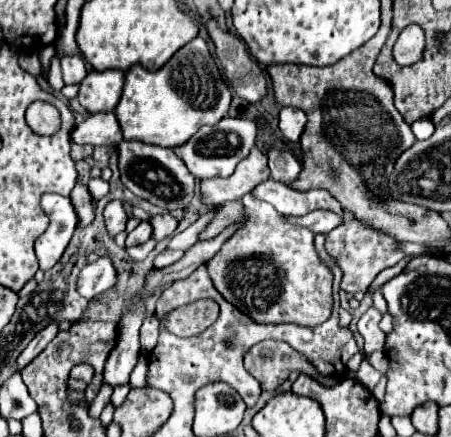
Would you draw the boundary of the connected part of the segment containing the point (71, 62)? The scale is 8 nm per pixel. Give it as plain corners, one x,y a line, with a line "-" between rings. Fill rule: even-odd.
81,53
61,57
61,69
63,69
63,81
65,81
67,85
71,85
71,83
81,83
83,77
87,75
85,59
83,59

